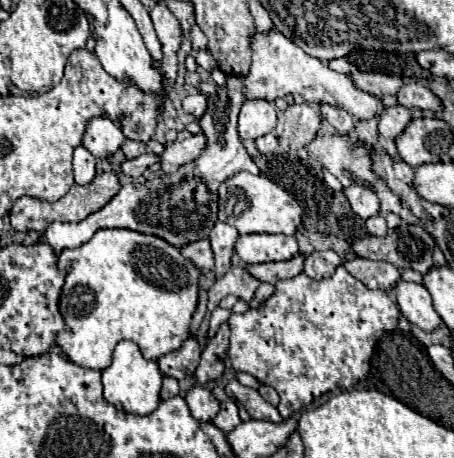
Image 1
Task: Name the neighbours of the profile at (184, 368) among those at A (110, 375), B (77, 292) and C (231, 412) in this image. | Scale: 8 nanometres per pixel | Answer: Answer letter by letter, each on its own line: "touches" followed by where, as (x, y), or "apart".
A: touches (159, 368)
B: touches (172, 351)
C: apart

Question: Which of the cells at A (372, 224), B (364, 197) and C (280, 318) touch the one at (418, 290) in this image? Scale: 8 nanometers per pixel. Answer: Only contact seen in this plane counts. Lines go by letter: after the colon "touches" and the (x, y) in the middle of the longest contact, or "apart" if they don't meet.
A: apart
B: apart
C: touches (399, 307)

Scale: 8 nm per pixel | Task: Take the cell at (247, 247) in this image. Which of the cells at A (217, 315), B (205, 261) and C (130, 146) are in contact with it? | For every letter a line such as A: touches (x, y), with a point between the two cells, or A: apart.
A: apart
B: apart
C: apart

